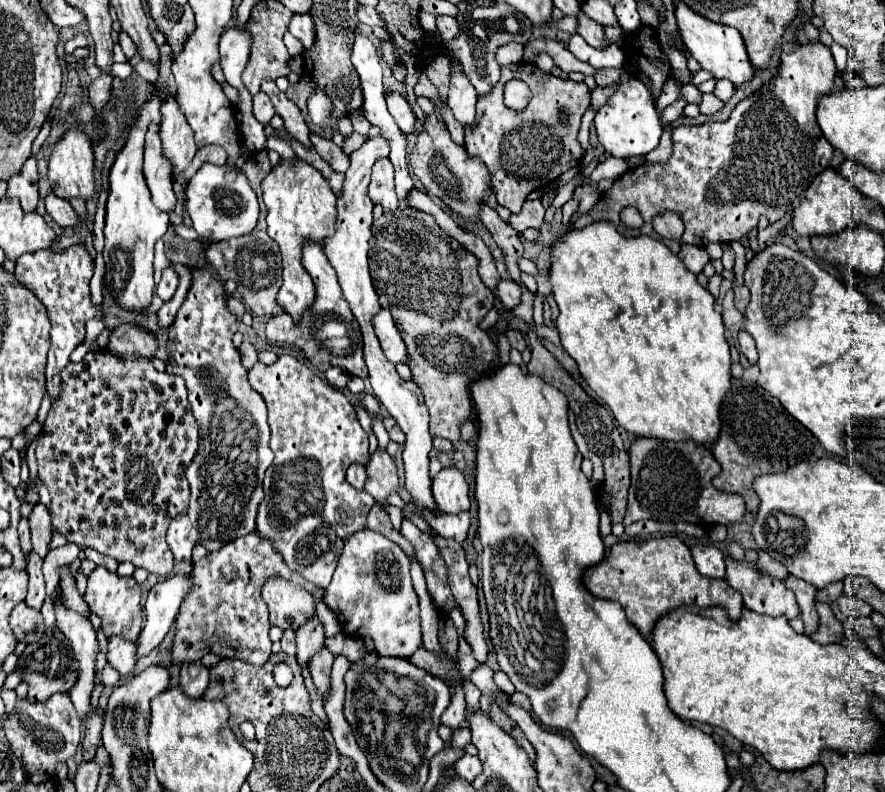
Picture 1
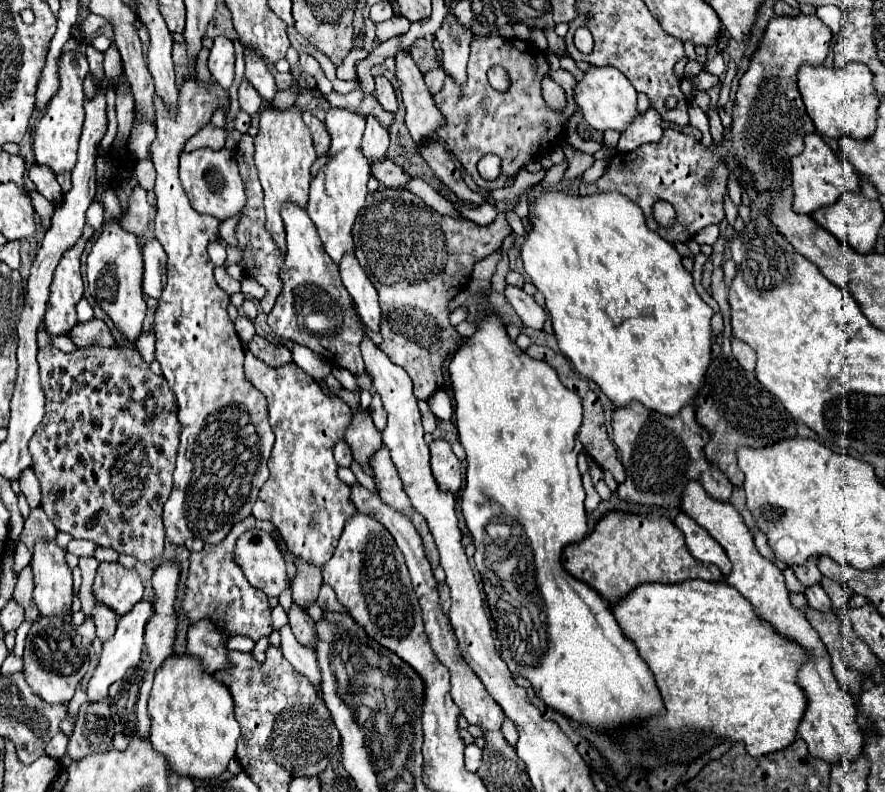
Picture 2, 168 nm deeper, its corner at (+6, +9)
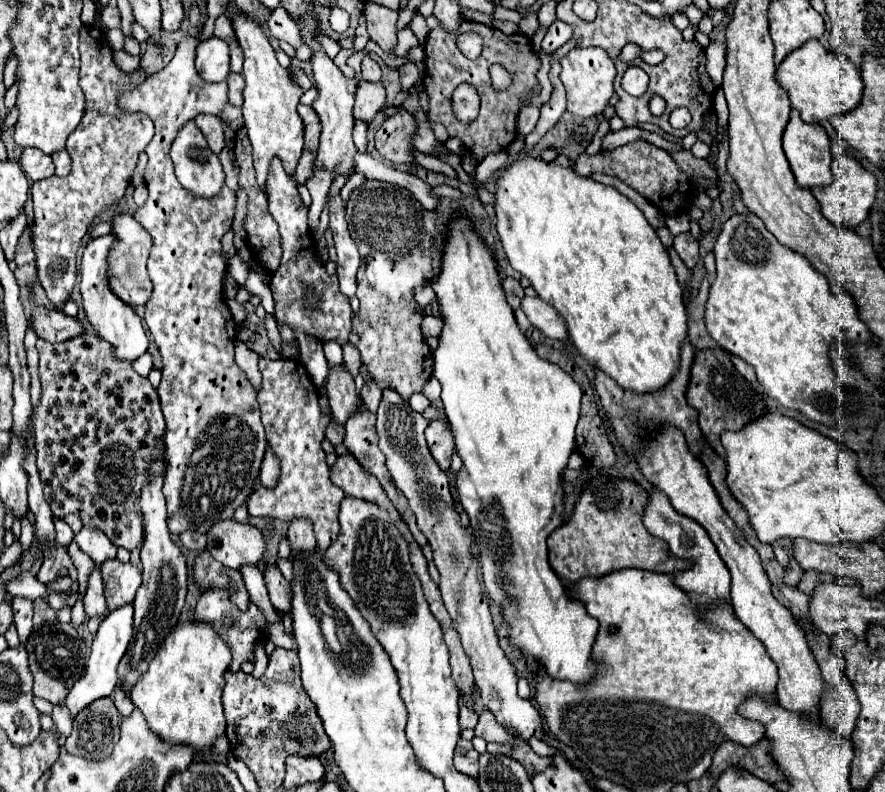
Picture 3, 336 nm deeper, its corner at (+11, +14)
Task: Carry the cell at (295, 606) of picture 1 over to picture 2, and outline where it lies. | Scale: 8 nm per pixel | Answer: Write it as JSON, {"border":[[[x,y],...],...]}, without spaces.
{"border":[[[265,531],[243,533],[237,541],[235,557],[247,581],[253,587],[261,589],[269,599],[279,599],[279,595],[291,585],[285,559],[269,533]]]}

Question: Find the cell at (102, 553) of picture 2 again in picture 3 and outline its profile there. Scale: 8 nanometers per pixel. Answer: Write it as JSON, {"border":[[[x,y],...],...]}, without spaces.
{"border":[[[84,526],[74,536],[74,542],[78,542],[78,546],[94,560],[96,566],[104,564],[108,558],[116,558],[116,546],[100,530],[94,530],[94,528],[86,528]]]}

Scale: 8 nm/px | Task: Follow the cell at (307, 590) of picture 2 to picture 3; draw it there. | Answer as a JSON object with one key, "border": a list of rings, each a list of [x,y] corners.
{"border":[[[294,518],[288,526],[288,540],[294,552],[300,550],[316,550],[316,538],[312,530],[312,520],[308,518]]]}

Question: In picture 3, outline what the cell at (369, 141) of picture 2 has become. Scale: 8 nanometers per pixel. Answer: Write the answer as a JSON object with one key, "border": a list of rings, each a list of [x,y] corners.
{"border":[[[358,80],[356,86],[356,102],[354,102],[354,118],[364,122],[374,120],[378,110],[386,106],[386,90],[382,82],[366,82]]]}

